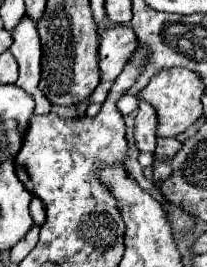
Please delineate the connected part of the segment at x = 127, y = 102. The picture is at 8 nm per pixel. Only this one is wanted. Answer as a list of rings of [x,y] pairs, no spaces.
[[[123,96],[123,98],[119,98],[117,100],[117,108],[121,110],[121,114],[129,114],[129,112],[133,112],[133,110],[137,110],[137,106],[139,106],[139,100],[137,100],[137,96]]]

